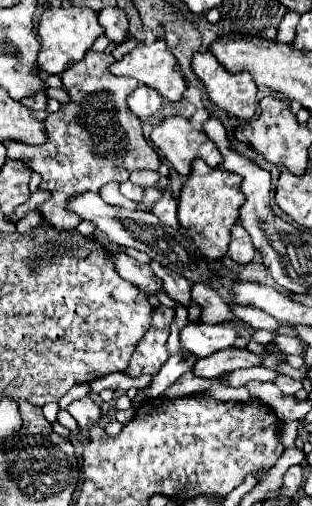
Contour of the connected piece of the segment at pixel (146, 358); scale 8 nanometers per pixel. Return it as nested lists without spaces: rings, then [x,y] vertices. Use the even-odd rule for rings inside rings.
[[[166,306],[154,308],[154,314],[160,314],[166,324],[152,324],[148,332],[140,338],[136,344],[136,350],[132,354],[132,360],[126,368],[128,376],[140,376],[140,374],[156,374],[162,364],[168,360],[170,352],[166,348],[166,340],[170,334],[170,320],[174,318],[174,310]]]

